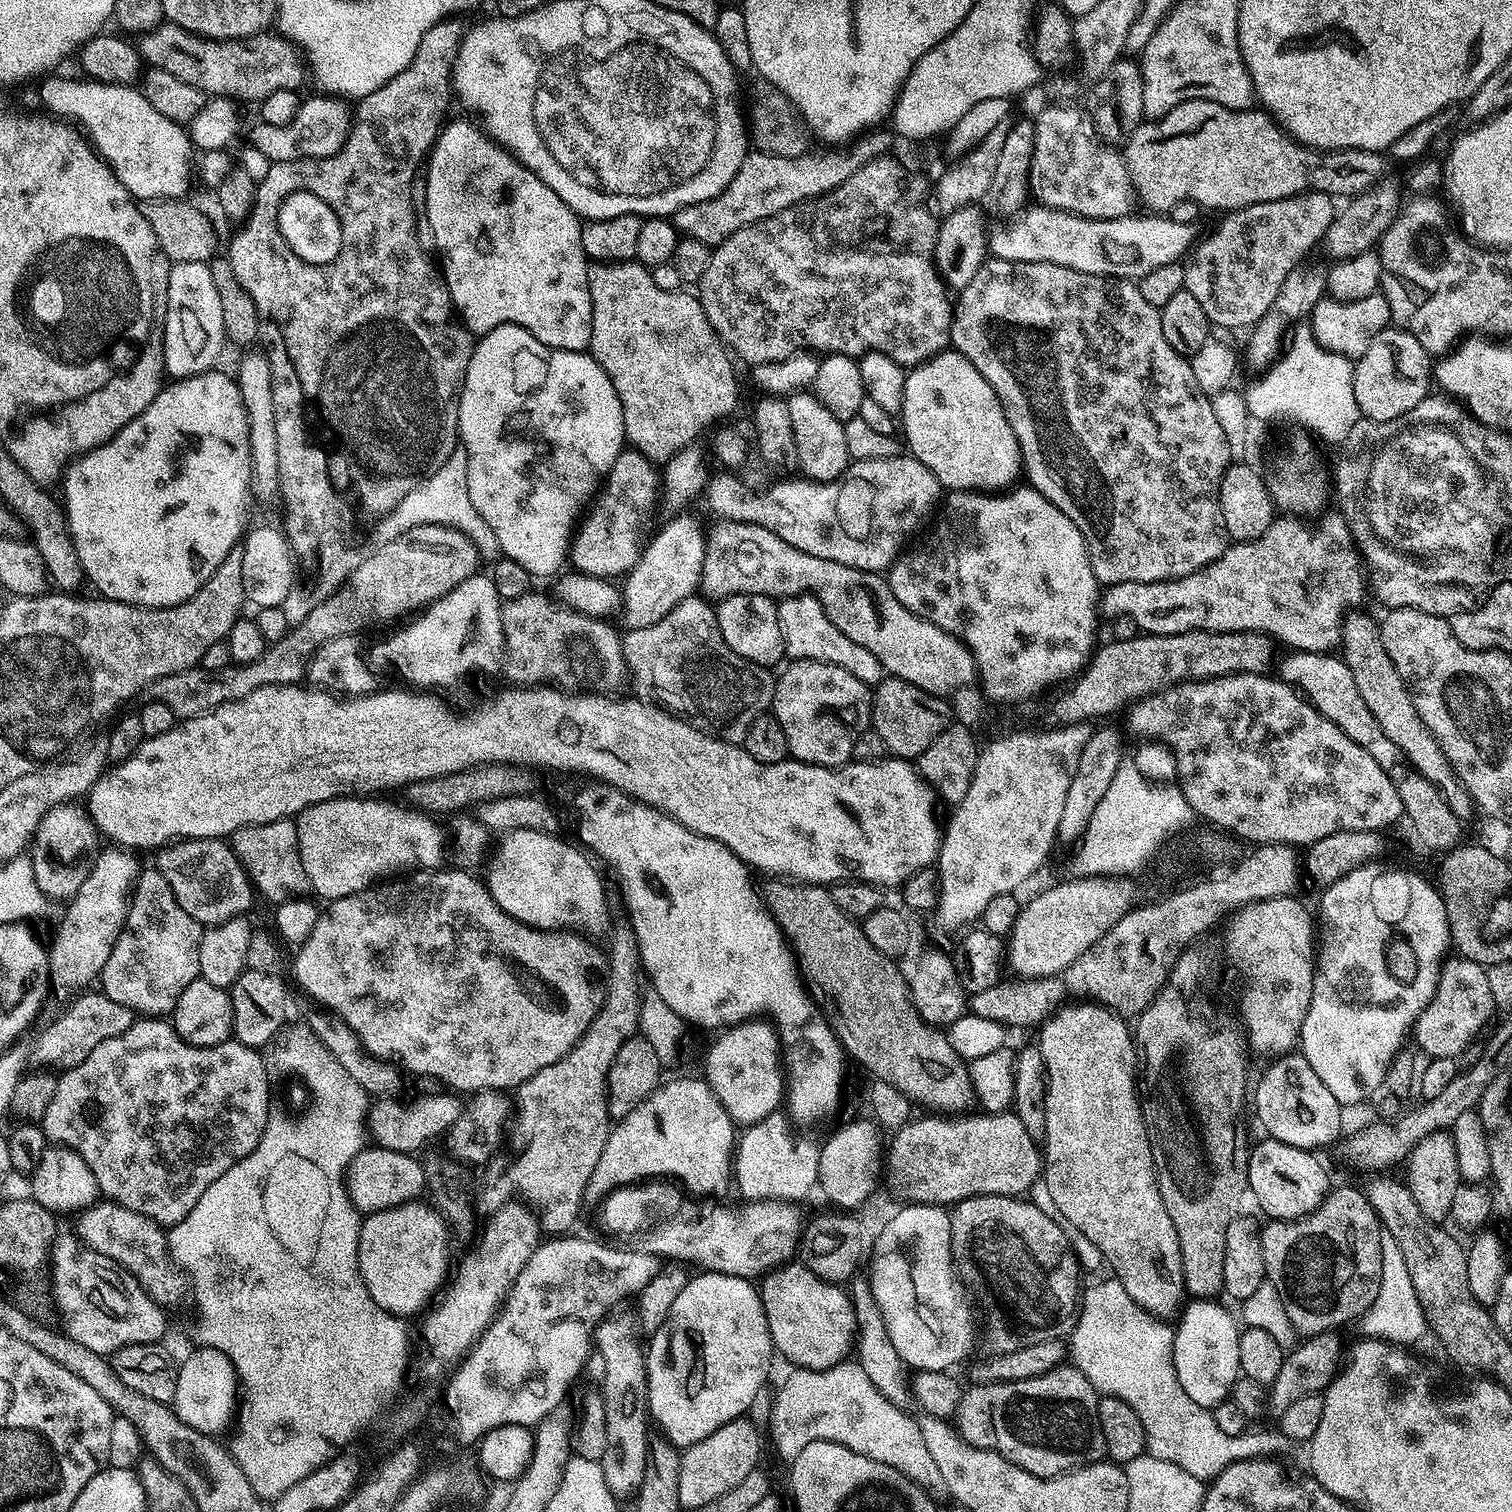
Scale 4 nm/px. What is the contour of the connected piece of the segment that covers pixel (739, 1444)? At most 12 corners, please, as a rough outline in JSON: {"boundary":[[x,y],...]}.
{"boundary":[[747,1415],[680,1452],[678,1502],[694,1510],[757,1471]]}

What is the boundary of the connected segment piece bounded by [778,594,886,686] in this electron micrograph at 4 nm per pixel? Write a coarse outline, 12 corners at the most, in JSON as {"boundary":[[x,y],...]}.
{"boundary":[[813,594],[778,604],[784,655],[817,660],[875,686],[882,662]]}

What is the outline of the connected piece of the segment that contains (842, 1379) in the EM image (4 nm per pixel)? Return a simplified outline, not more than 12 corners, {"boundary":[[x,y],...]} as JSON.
{"boundary":[[860,1363],[797,1367],[776,1398],[791,1462],[838,1442],[947,1497],[919,1423]]}

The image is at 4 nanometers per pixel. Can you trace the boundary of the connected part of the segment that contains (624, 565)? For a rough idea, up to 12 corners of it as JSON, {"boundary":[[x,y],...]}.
{"boundary":[[620,452],[575,529],[571,567],[630,573],[662,476]]}

